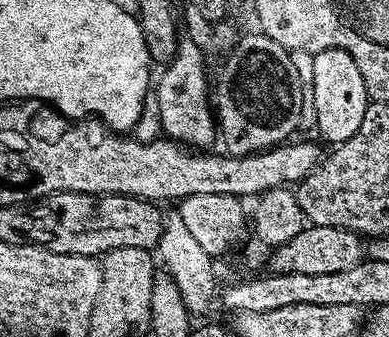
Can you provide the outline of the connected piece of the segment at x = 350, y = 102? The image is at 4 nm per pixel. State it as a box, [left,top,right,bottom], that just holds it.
[313,49,371,143]

